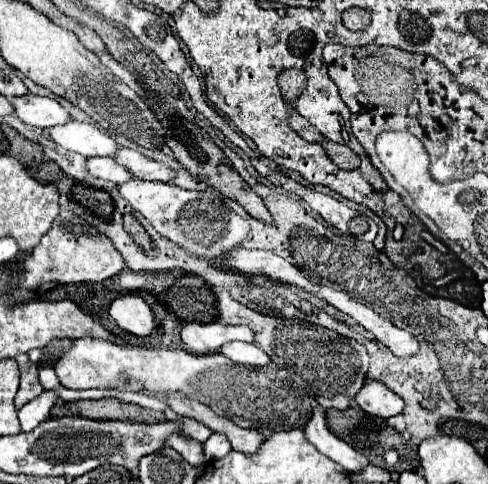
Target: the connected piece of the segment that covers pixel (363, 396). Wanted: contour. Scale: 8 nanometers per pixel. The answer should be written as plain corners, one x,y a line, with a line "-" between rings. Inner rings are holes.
381,381
365,383
355,395
355,403
369,415
389,419
403,411
403,399
389,391

